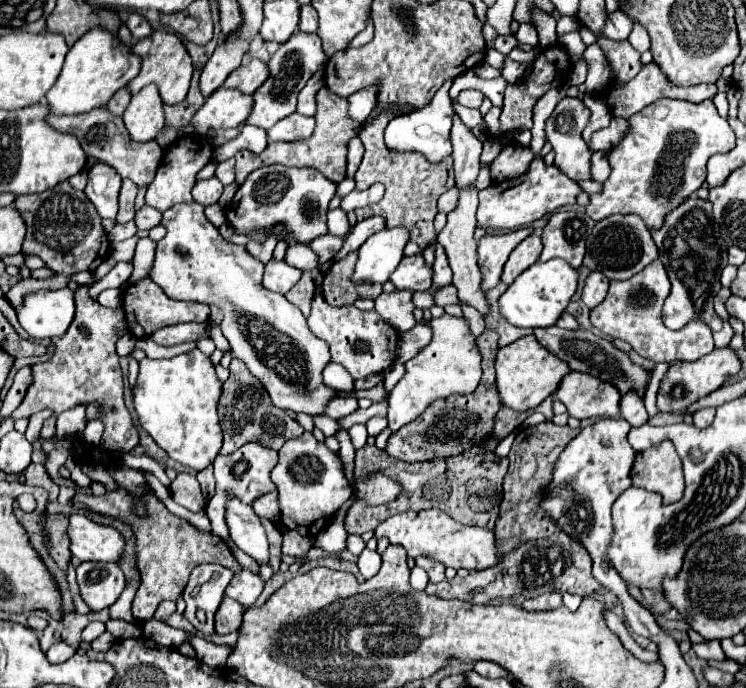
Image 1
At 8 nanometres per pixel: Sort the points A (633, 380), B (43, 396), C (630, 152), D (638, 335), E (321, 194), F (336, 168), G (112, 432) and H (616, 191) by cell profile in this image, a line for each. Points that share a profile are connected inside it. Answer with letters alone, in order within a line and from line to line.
A
B G
C H
D
E
F

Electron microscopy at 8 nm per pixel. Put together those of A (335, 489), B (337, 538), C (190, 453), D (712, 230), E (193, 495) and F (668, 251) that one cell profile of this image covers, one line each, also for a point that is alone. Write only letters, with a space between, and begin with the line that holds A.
A
B
C
D F
E

